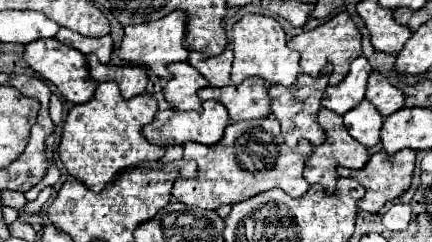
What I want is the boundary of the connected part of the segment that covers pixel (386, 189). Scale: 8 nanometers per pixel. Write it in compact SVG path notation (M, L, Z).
M399 150L397 154L389 156L385 152L377 152L369 158L369 162L361 168L361 170L349 170L349 168L337 168L337 174L339 176L345 176L345 178L355 178L363 188L365 188L365 196L357 202L357 206L365 212L379 212L379 208L397 198L399 194L403 194L409 184L411 184L411 176L413 176L413 168L415 168L415 152L413 150Z

